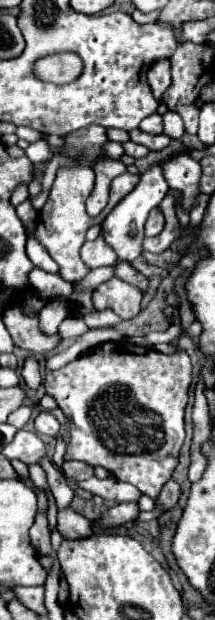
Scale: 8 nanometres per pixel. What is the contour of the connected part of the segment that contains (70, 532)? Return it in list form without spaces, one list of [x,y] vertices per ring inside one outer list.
[[[64,510],[64,516],[58,516],[58,532],[62,534],[62,538],[66,540],[78,540],[78,538],[88,538],[92,536],[92,528],[90,528],[90,520],[76,514],[74,510]]]

